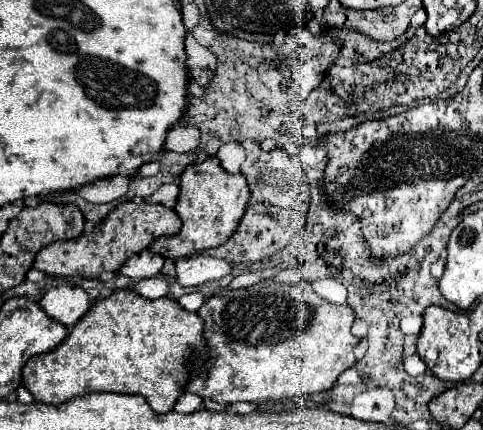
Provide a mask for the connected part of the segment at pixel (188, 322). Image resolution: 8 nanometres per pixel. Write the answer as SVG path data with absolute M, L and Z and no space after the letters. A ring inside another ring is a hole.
M116 289L112 295L94 301L88 313L72 325L70 333L58 347L30 357L22 369L22 385L32 393L34 401L50 405L60 405L76 395L86 395L92 391L112 391L142 395L154 413L168 413L188 385L184 361L200 343L204 345L202 319L198 313L180 309L178 303L168 297L148 301L132 289Z

